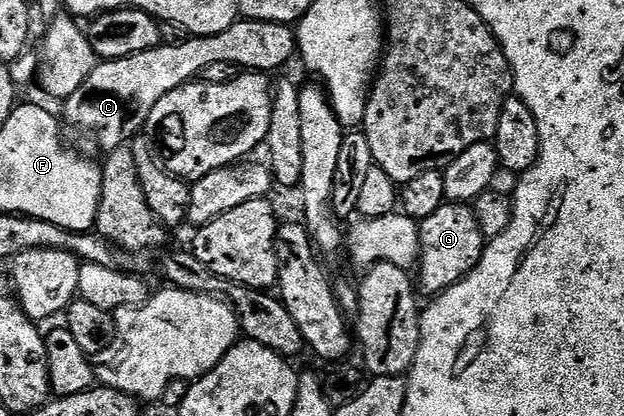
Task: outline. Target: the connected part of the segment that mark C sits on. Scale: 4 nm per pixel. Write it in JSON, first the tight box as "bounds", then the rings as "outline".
{"bounds":[62,19,297,151],"outline":[[[238,19],[226,27],[226,31],[214,35],[189,35],[177,45],[161,43],[150,51],[126,55],[126,59],[100,61],[86,83],[63,102],[62,117],[74,128],[93,133],[104,151],[119,149],[127,146],[145,128],[150,111],[158,107],[158,99],[199,78],[206,67],[214,63],[234,63],[241,70],[268,75],[271,69],[282,68],[297,53],[296,30],[292,25]]]}

